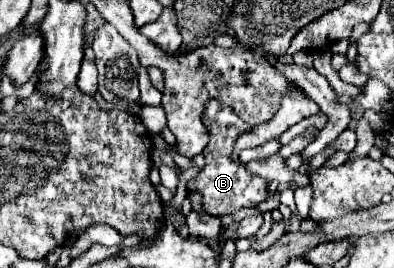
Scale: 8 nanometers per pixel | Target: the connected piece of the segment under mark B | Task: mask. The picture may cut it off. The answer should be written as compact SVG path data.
M208 101L204 111L204 123L210 131L210 143L206 145L206 165L198 173L194 181L188 181L190 191L200 191L204 197L204 211L210 215L232 215L244 207L256 207L258 203L266 201L266 187L268 181L262 177L254 177L246 173L242 163L232 163L230 153L234 149L234 141L240 133L248 131L248 125L242 123L242 119L228 107L218 101Z

